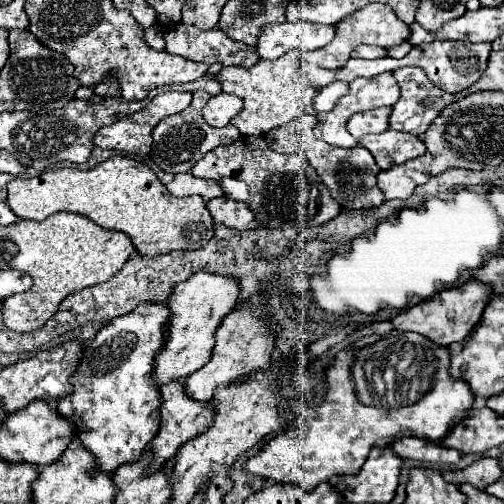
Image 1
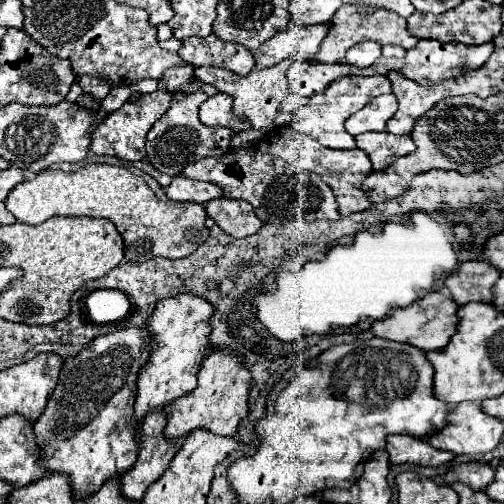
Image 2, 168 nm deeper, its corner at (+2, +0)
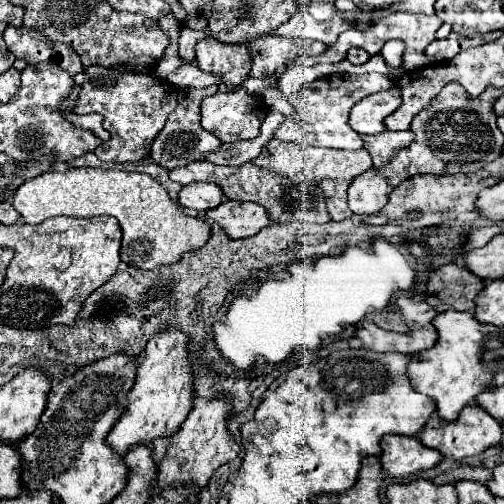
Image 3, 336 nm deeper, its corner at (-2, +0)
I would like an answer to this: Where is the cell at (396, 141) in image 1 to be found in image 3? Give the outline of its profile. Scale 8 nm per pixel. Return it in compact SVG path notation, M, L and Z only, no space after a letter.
M384 131L380 135L362 135L364 149L370 153L374 167L384 167L400 149L414 141L412 131Z

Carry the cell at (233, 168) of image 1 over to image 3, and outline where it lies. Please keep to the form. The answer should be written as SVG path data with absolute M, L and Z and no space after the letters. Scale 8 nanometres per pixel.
M194 161L186 167L172 169L170 179L178 181L180 185L188 185L192 181L212 181L224 191L224 195L228 199L252 201L252 203L258 203L258 205L266 207L266 213L268 213L270 221L274 221L274 223L296 221L298 215L306 213L306 211L314 213L312 221L318 221L318 223L330 221L322 189L314 189L312 185L304 185L304 183L294 183L290 177L284 177L280 173L272 173L268 169L256 167L252 161L244 163L240 167L220 167L220 165L214 165L210 161Z

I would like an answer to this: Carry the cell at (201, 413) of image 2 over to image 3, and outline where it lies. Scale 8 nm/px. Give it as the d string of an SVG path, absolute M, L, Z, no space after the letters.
M220 395L212 399L196 397L192 403L192 411L186 417L186 421L180 425L180 429L172 437L160 437L152 443L152 453L158 465L158 479L154 493L158 489L164 489L166 485L184 485L184 483L196 483L198 487L204 487L210 479L210 475L224 463L232 461L240 447L236 445L232 433L228 431L228 419L232 415L232 397Z

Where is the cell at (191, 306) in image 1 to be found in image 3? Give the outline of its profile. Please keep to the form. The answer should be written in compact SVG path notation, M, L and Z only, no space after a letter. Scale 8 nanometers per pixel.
M164 329L164 333L156 333L156 337L148 341L144 359L138 365L136 383L128 395L128 407L106 437L106 443L120 455L126 455L136 443L152 443L162 435L170 437L190 413L194 399L194 373L188 359L190 341L190 335L180 329Z

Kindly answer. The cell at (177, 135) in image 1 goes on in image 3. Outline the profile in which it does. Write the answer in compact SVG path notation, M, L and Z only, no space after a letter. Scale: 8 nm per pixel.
M212 85L212 87L204 87L204 89L184 89L184 93L178 95L178 105L176 105L174 113L168 115L168 121L166 121L164 129L152 141L150 157L152 157L154 163L158 163L160 167L170 171L174 167L188 165L196 159L202 159L206 153L210 153L210 151L214 151L222 145L222 141L218 137L208 133L200 125L200 103L202 103L204 97L214 95L216 91L218 91L218 85Z

